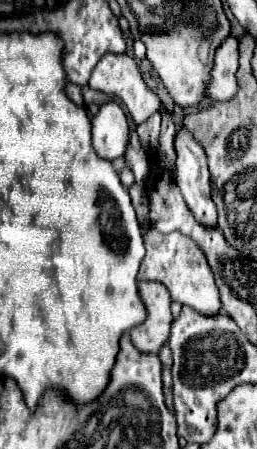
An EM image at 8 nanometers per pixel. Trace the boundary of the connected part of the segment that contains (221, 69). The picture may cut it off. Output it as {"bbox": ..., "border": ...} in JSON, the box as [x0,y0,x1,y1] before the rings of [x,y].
{"bbox":[209,36,239,100],"border":[[[227,36],[221,46],[215,50],[213,58],[213,68],[209,74],[209,98],[211,100],[229,100],[233,98],[233,92],[237,92],[237,58],[239,58],[239,48],[237,48],[237,38]]]}

